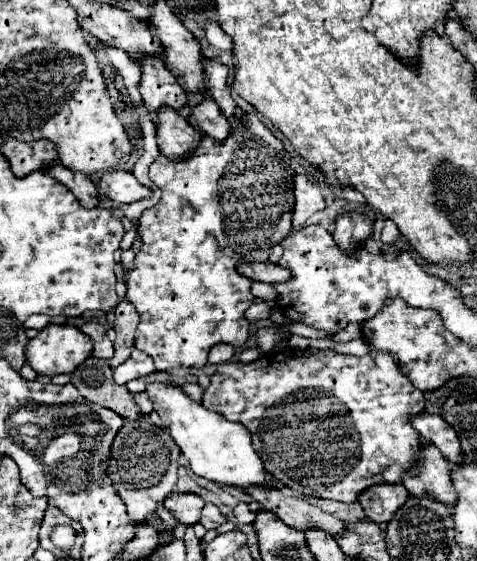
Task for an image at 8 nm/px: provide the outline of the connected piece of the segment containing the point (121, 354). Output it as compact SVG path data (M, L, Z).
M119 302L115 310L115 322L113 322L117 340L115 340L115 356L109 360L111 366L119 366L129 358L137 324L139 324L139 318L135 308L129 302Z

